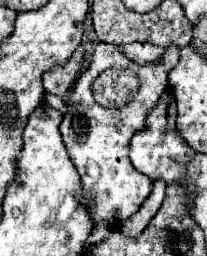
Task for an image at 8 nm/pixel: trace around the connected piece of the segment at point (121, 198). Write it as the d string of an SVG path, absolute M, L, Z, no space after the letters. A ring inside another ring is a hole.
M96 43L90 67L76 81L76 85L72 89L72 95L68 99L68 113L62 119L60 133L62 133L62 139L64 139L66 149L70 153L70 159L76 165L80 177L82 177L82 191L80 191L82 197L80 197L80 201L86 203L88 195L92 195L94 201L96 201L94 207L88 207L94 223L98 223L102 219L112 223L112 225L118 225L118 223L126 221L130 215L134 215L140 209L144 199L152 193L152 179L148 179L146 175L138 173L132 167L130 157L128 157L128 147L130 147L132 135L146 129L146 117L156 107L162 93L166 91L168 71L176 67L178 59L180 59L180 49L166 47L166 57L160 63L138 65L138 63L132 63L130 59L124 59L124 55L120 55L120 47L112 47L108 43ZM100 77L106 79L106 85L102 89L94 89L94 81L98 81Z

